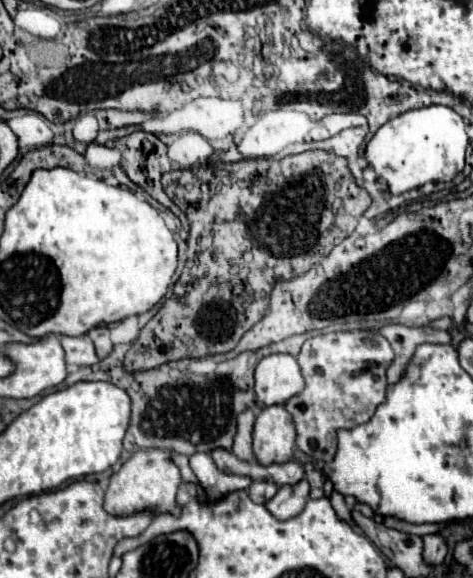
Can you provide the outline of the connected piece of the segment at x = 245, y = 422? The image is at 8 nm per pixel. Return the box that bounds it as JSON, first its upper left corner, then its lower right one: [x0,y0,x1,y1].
[233,410,255,462]

